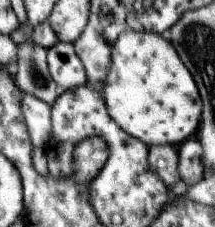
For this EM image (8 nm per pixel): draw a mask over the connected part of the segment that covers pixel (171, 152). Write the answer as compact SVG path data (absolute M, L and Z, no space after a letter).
M152 145L148 147L147 166L155 176L169 186L179 181L177 172L178 151L174 145Z

